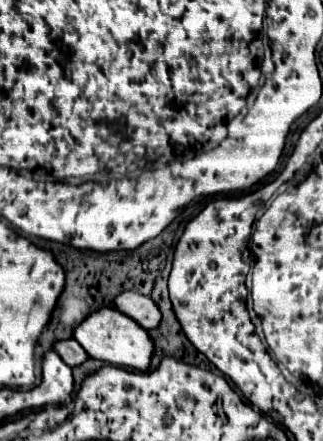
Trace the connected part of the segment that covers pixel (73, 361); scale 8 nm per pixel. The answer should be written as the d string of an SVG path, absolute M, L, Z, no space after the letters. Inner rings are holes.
M67 339L67 341L55 343L55 351L71 367L77 367L77 365L81 365L81 363L85 363L89 359L87 351L83 351L83 347L75 339Z

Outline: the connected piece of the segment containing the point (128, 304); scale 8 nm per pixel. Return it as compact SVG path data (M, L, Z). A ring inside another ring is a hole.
M125 291L115 299L115 307L127 317L135 319L143 329L155 329L161 323L161 311L151 297L139 295L135 291Z

